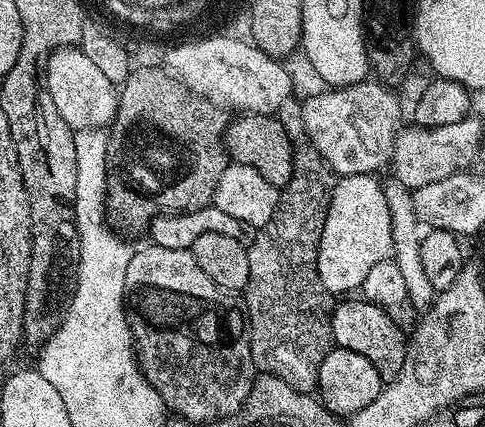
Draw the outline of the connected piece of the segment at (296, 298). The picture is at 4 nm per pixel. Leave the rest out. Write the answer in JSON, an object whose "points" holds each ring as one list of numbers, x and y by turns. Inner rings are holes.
{"points":[[291,99,284,102,276,116,284,131,288,131,288,139,294,144,294,170,291,181,281,190,278,210,267,225,253,234,254,242,249,242,246,250,250,274,244,290,244,312,250,331,250,350,255,370,279,377,293,389,310,391,317,386,320,363,324,363,324,355,332,348,332,294,324,287,324,283,320,283,318,244,324,231,324,219,332,199,336,174,322,158,320,151,316,151,316,147,310,143,310,136,302,118,301,100]]}

